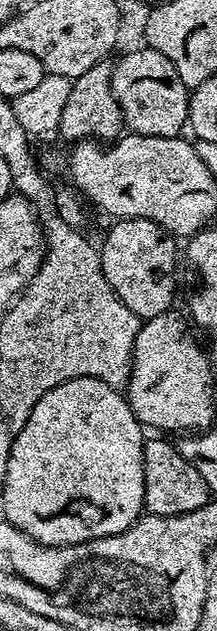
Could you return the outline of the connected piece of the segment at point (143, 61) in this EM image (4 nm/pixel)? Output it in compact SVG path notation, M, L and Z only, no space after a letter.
M143 45L140 51L131 51L118 64L117 62L111 68L111 88L113 89L117 101L121 105L123 122L128 132L137 135L152 135L153 137L165 137L166 139L176 138L179 131L188 126L187 121L187 101L189 98L189 89L177 77L177 69L169 57L157 53L153 48Z

